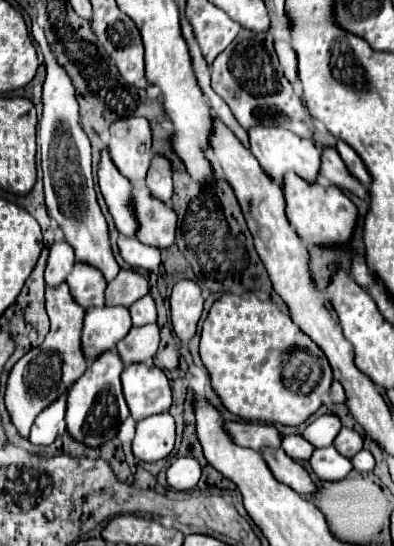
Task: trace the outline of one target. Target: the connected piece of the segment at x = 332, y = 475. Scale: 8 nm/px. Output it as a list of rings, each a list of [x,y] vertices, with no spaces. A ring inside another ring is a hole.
[[[335,446],[317,448],[311,456],[311,468],[321,480],[343,480],[351,470],[351,460],[335,450]]]

